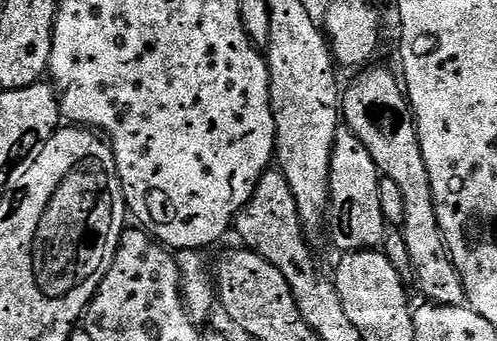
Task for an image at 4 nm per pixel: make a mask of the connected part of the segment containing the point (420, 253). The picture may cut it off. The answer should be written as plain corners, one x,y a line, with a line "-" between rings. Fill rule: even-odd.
372,65
364,69
355,78
351,87
346,87
341,98
341,118
346,129
352,130
369,148
369,156
373,156
373,164
377,164
382,177
393,180
397,188
401,188
401,196
405,196
405,216
401,223
401,233
406,246
409,247
409,260
411,261
411,274
419,285
419,290
424,294
426,301
440,306
461,306
465,302
465,288
461,284
461,276
457,268
447,255
447,245
441,236
441,228
437,224
437,212
433,204
433,188
429,184
429,172
425,168
425,160
421,156
421,144
419,133
415,127
415,115
411,112
411,103
407,101
407,95
400,79
391,70
383,66

